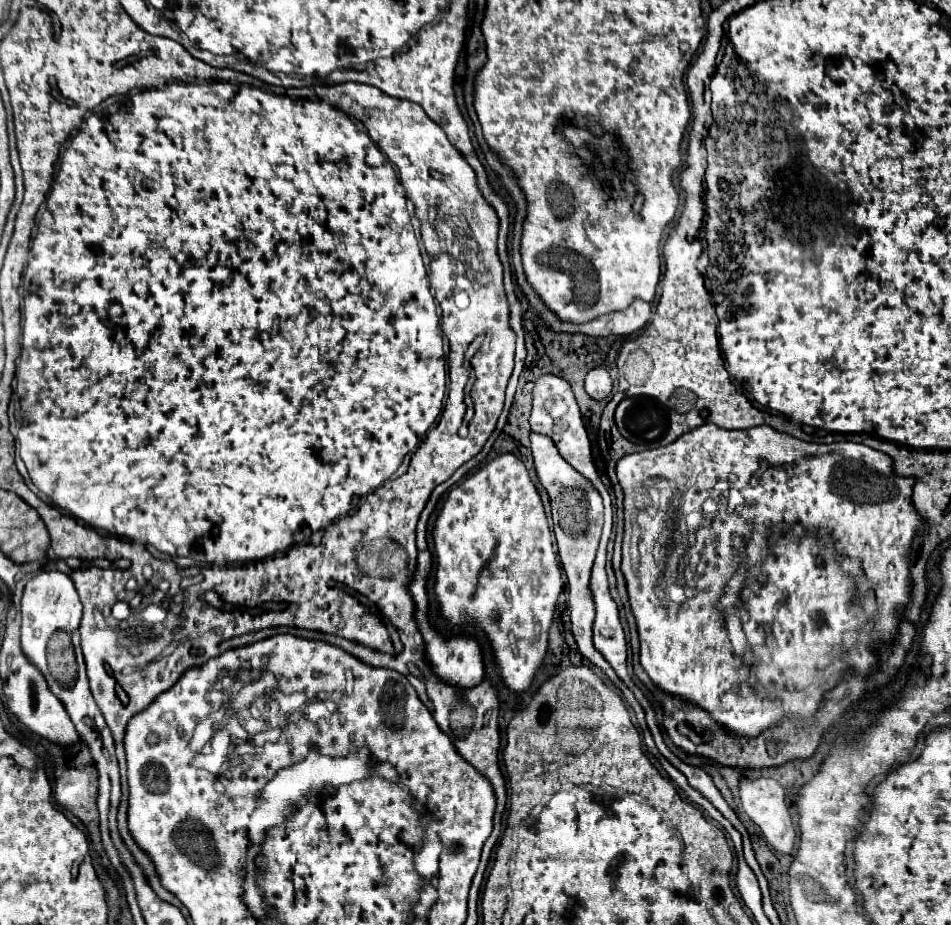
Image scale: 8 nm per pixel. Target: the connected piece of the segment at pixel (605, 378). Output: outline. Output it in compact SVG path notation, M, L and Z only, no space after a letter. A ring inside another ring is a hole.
M597 367L597 369L589 371L587 377L585 377L585 391L595 401L605 399L611 393L611 377L609 377L607 369Z

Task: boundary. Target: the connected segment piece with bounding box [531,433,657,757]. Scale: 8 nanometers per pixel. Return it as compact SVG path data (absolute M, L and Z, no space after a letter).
M531 433L531 451L533 451L533 461L535 461L535 473L537 473L541 485L545 487L545 491L551 499L551 517L553 517L553 527L555 527L553 531L555 531L555 539L557 539L557 545L559 545L561 565L563 565L563 571L569 579L569 613L571 613L575 643L577 643L581 655L587 657L593 665L597 665L609 677L609 681L617 689L621 689L623 697L627 699L627 703L635 711L635 717L641 725L641 731L643 731L645 745L647 745L649 753L653 757L657 757L657 747L655 747L653 737L647 729L645 713L643 713L641 705L637 703L633 693L623 685L623 681L613 673L611 665L601 657L601 653L597 653L597 649L593 649L593 639L591 639L593 631L591 631L591 627L593 627L593 617L595 617L595 605L593 605L591 593L589 593L589 577L591 577L591 567L593 567L595 551L597 551L599 537L601 537L601 527L603 527L603 501L601 501L601 495L593 489L593 485L579 471L575 471L557 453L557 447L553 445L553 441L549 441L549 437L541 437L537 433Z

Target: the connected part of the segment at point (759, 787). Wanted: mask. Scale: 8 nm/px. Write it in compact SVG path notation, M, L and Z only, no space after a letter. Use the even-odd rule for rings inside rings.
M745 779L741 781L741 803L743 803L743 811L749 815L749 819L759 825L765 841L769 843L769 847L779 853L779 855L791 855L795 849L795 827L789 815L789 807L785 803L785 791L783 787L775 781L775 779Z

